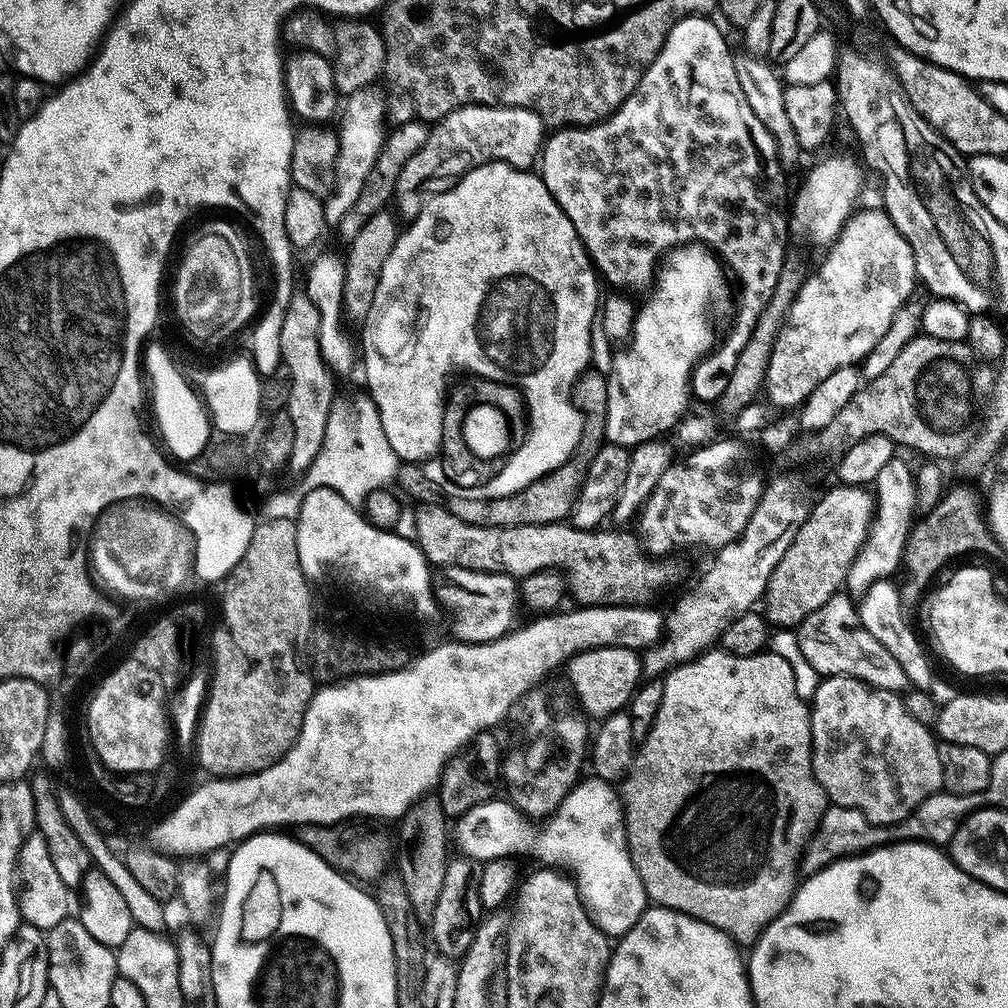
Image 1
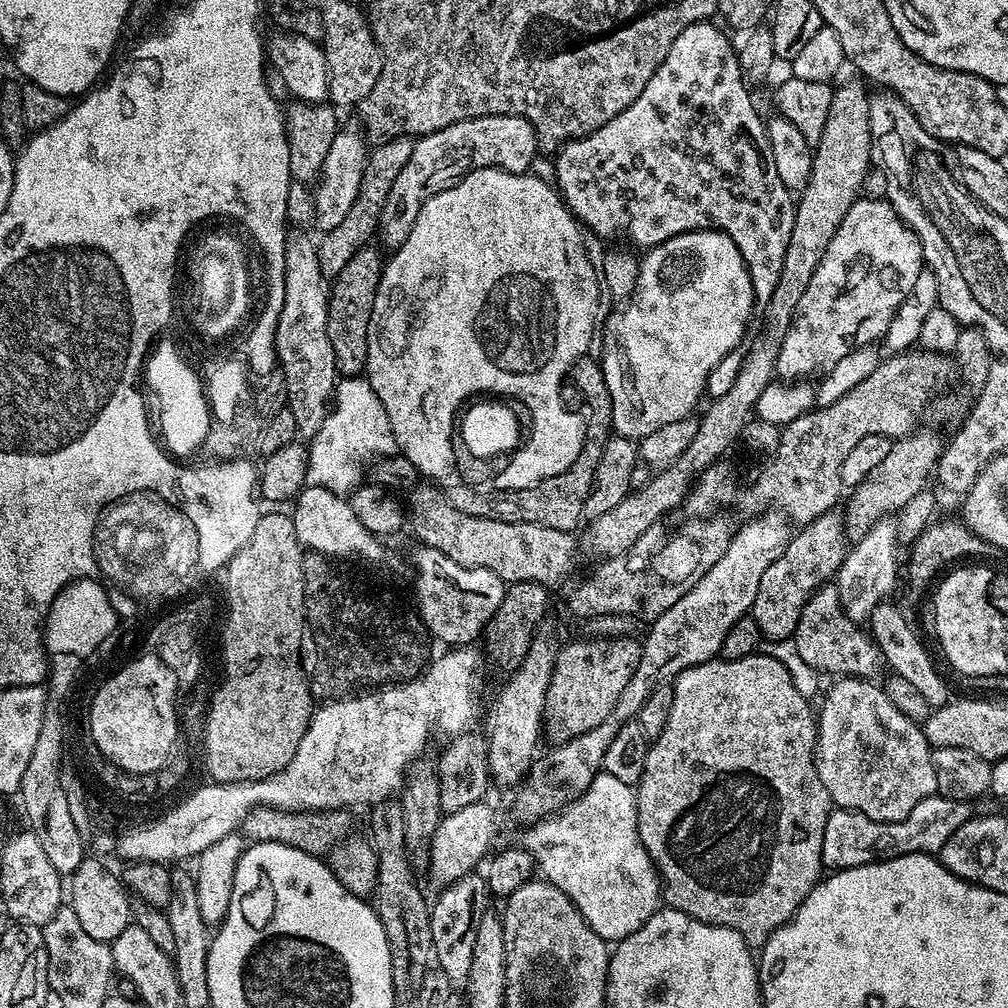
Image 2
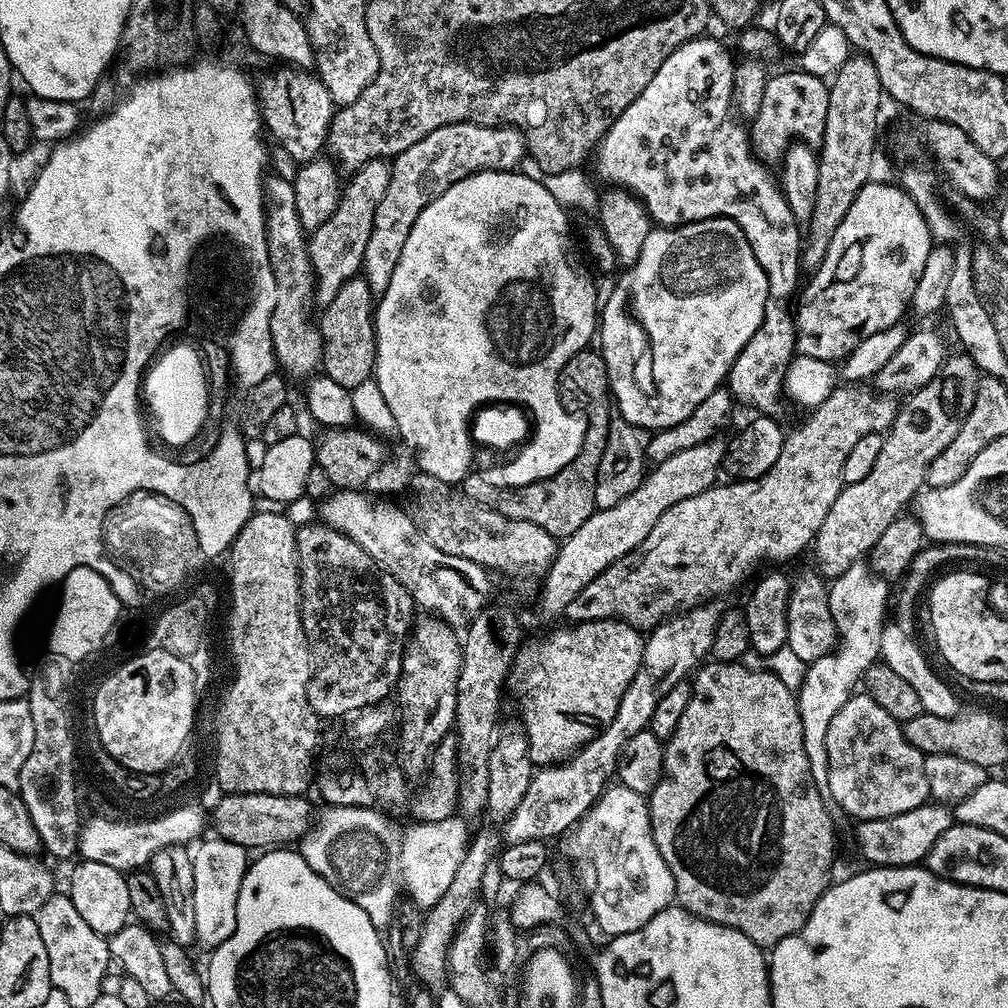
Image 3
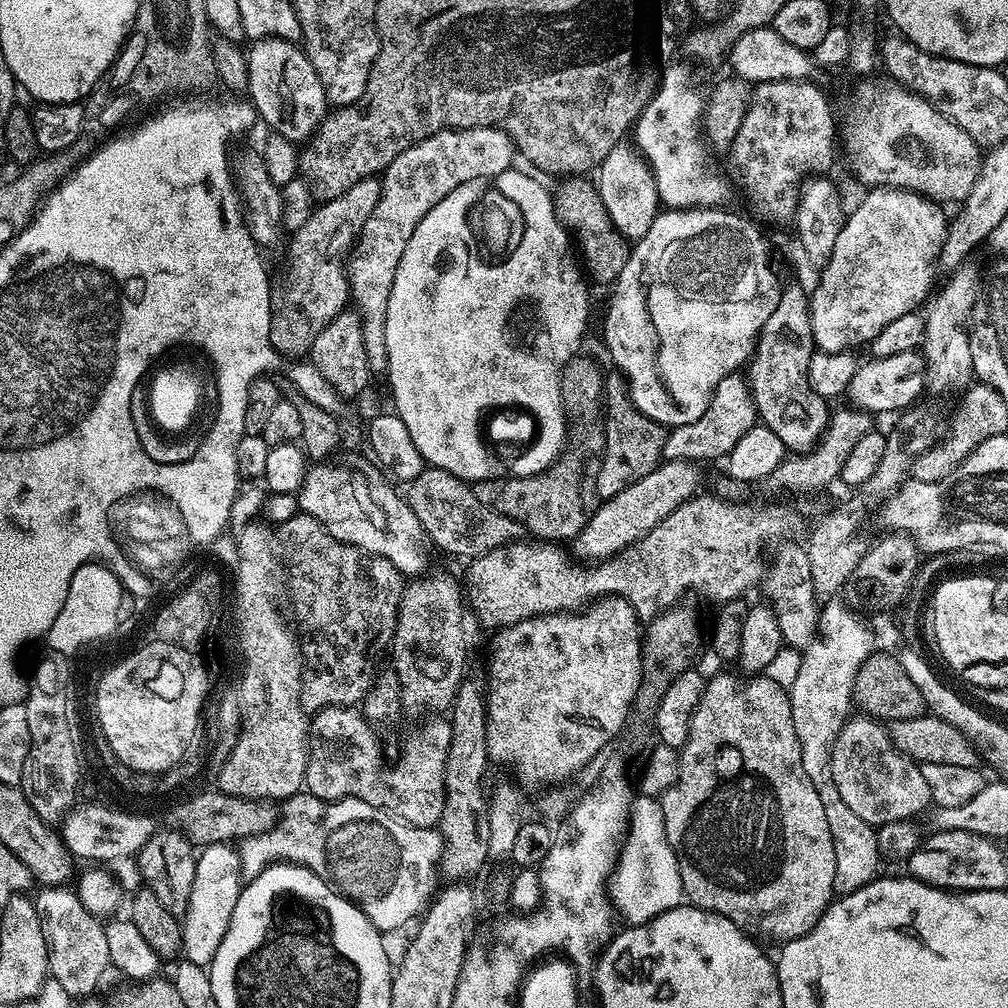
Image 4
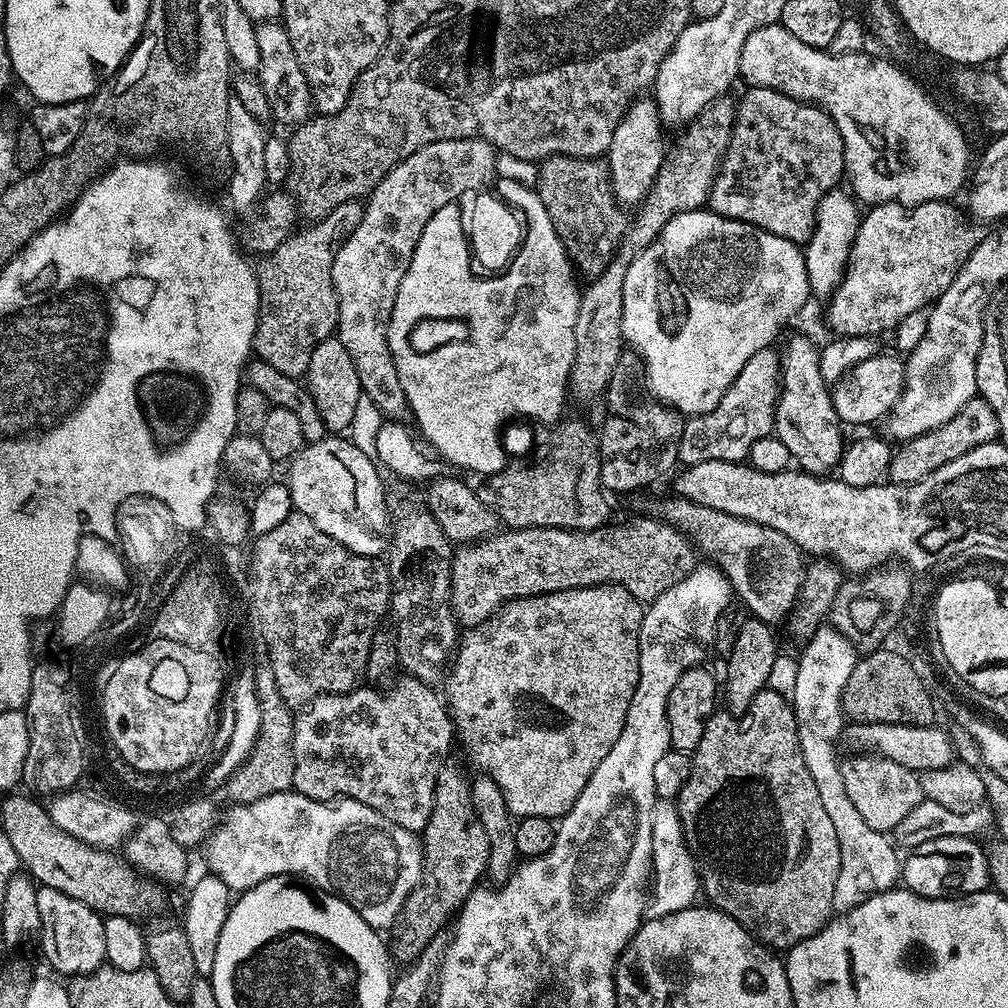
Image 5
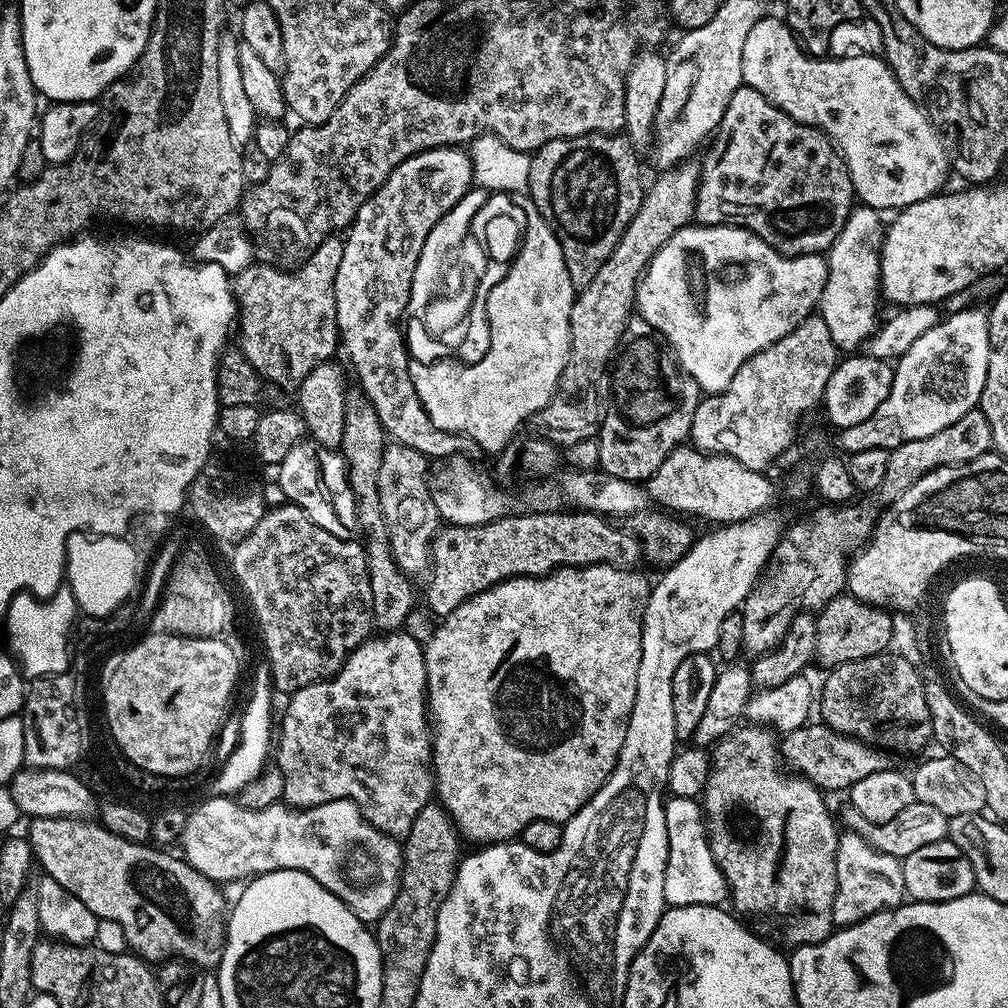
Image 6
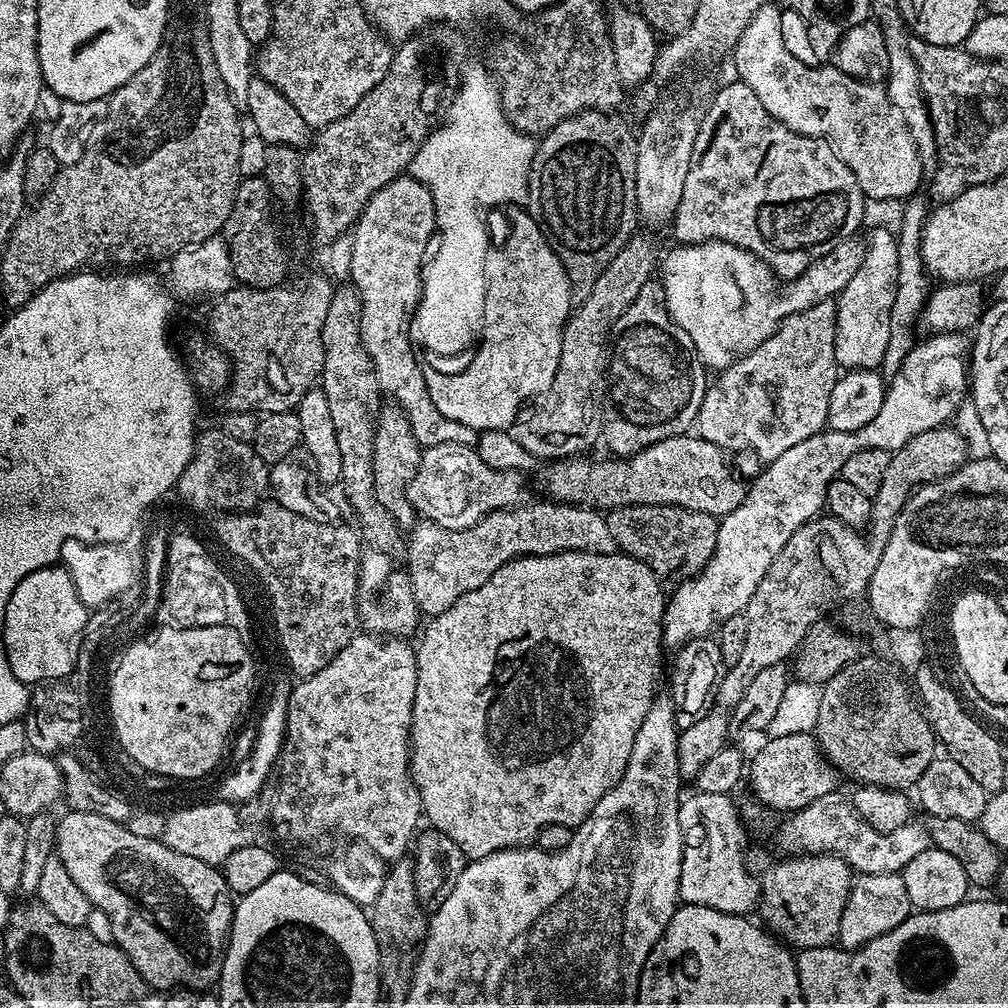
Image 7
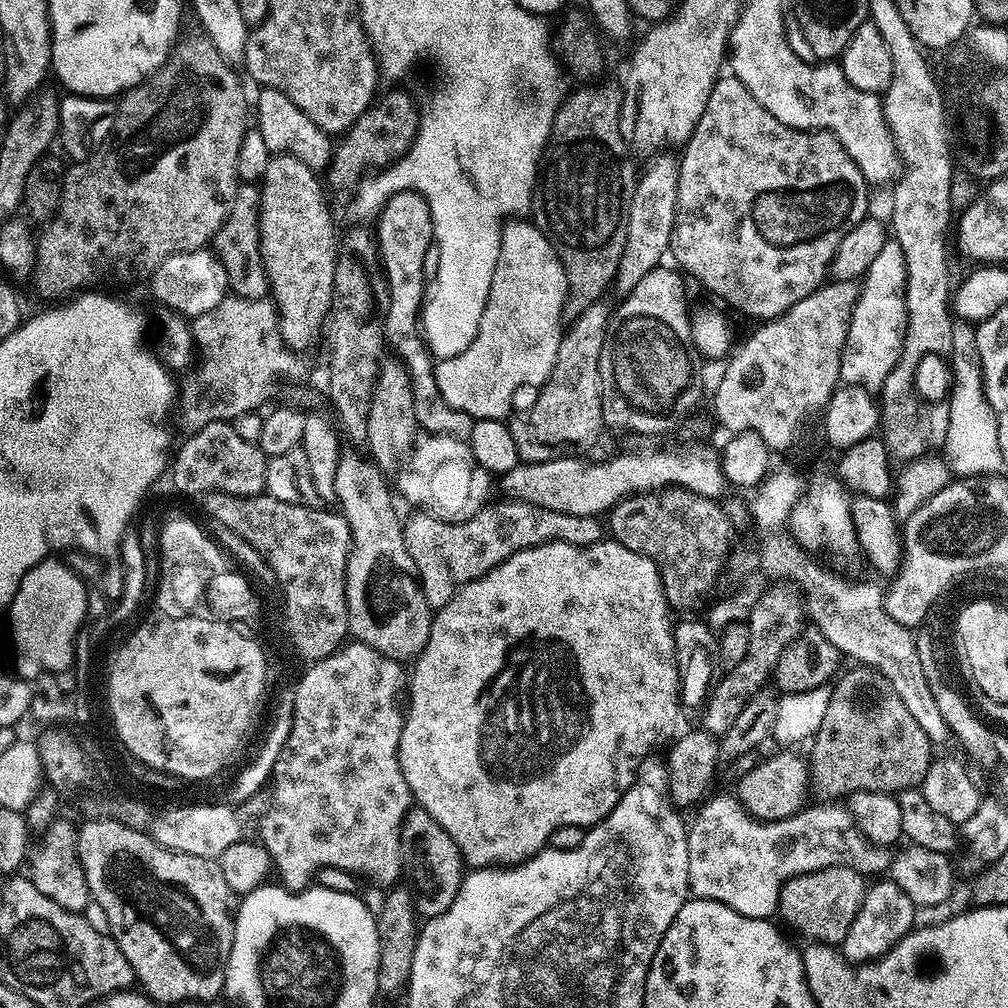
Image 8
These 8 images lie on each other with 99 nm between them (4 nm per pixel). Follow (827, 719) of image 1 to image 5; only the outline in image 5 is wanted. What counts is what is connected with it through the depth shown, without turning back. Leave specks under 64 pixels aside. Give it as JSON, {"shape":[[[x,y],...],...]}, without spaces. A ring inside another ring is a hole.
{"shape":[[[856,754],[851,758],[853,760],[845,759],[840,766],[846,782],[846,795],[869,826],[885,834],[891,833],[898,822],[902,822],[902,818],[924,799],[920,776],[906,770],[906,766],[898,766],[898,762],[890,762],[890,758],[871,754]]]}

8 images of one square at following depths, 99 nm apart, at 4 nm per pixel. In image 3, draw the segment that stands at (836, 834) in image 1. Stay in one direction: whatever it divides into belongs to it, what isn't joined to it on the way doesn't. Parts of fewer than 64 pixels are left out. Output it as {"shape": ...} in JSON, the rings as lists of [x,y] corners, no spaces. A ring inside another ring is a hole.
{"shape":[[[929,802],[905,814],[891,818],[859,821],[856,842],[871,865],[877,867],[911,867],[921,863],[933,848],[934,842],[954,823],[954,816],[947,805]]]}

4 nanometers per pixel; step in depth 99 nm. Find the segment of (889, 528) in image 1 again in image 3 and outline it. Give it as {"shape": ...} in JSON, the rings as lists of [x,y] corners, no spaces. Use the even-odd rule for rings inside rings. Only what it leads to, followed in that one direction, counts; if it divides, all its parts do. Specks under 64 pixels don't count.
{"shape":[[[864,562],[850,566],[850,570],[846,570],[828,584],[830,614],[836,623],[838,643],[828,655],[805,667],[804,681],[796,692],[810,774],[818,786],[818,794],[826,802],[832,799],[826,758],[826,730],[830,730],[834,714],[838,714],[848,697],[857,691],[856,683],[860,684],[867,669],[880,660],[882,630],[886,623],[884,611],[887,608],[889,611],[890,608],[888,588],[889,581],[873,572]]]}

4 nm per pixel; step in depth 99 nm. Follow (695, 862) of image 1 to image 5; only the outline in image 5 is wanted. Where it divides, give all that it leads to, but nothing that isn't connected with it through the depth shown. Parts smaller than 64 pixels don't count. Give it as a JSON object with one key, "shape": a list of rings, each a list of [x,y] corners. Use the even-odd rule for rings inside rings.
{"shape":[[[765,690],[756,695],[754,702],[740,716],[731,715],[724,710],[717,711],[706,722],[704,733],[702,734],[702,742],[698,742],[695,752],[691,753],[690,761],[689,777],[686,778],[685,785],[682,786],[679,797],[675,801],[675,806],[680,815],[680,825],[684,831],[684,840],[688,843],[690,851],[694,853],[694,859],[698,865],[703,895],[708,895],[707,903],[711,907],[717,908],[720,912],[726,913],[730,918],[737,920],[761,944],[772,950],[780,950],[776,948],[787,950],[794,947],[798,942],[809,940],[812,936],[817,936],[824,929],[825,924],[833,919],[834,916],[832,903],[834,902],[834,886],[838,883],[840,851],[838,850],[838,834],[834,834],[834,822],[830,822],[830,817],[826,815],[826,809],[822,806],[822,798],[818,798],[818,786],[814,786],[814,778],[810,778],[810,770],[806,770],[806,762],[802,758],[800,739],[796,729],[796,719],[792,713],[789,697],[783,692]],[[732,820],[744,820],[744,840],[736,840],[733,844]],[[787,824],[789,824],[788,832],[790,835],[800,836],[800,844],[792,836],[786,837],[784,844],[780,840],[776,840],[771,844],[768,841],[768,835],[772,831],[782,831]],[[796,855],[800,855],[797,860],[795,860]],[[771,856],[772,864],[768,861]],[[784,864],[788,868],[793,867],[792,872],[784,872]]]}

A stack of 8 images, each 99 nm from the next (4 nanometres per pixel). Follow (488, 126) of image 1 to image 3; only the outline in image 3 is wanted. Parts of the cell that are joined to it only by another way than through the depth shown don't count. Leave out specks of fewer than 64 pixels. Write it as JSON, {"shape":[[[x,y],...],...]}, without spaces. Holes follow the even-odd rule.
{"shape":[[[451,124],[434,130],[434,134],[426,134],[422,142],[414,142],[410,150],[402,150],[402,154],[394,157],[391,161],[390,186],[386,186],[386,194],[376,207],[374,226],[370,242],[366,242],[362,265],[362,275],[373,297],[379,298],[386,286],[390,286],[394,266],[398,266],[398,258],[402,258],[402,246],[406,246],[406,238],[410,238],[410,230],[414,222],[418,222],[418,214],[422,214],[422,210],[426,210],[434,198],[473,172],[506,172],[515,169],[525,156],[524,135],[514,128]]]}

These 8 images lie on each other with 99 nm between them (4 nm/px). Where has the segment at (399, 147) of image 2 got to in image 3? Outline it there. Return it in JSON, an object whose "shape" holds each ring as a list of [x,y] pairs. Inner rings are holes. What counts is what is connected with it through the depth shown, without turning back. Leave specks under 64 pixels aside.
{"shape":[[[371,160],[357,168],[351,173],[349,180],[352,181],[343,185],[334,214],[330,214],[330,218],[308,236],[308,254],[312,273],[316,275],[314,300],[317,305],[334,302],[334,294],[338,294],[345,282],[361,271],[376,207],[386,194],[386,186],[390,186],[391,173],[392,165],[388,160]]]}

